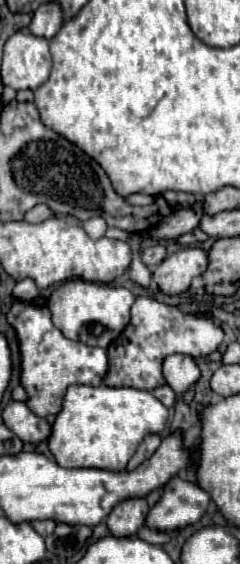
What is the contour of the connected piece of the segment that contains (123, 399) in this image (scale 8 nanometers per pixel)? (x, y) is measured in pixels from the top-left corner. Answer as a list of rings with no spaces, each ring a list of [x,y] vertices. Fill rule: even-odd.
[[[68,386],[62,402],[62,410],[58,412],[52,434],[48,438],[48,448],[54,454],[56,462],[64,468],[104,468],[112,472],[120,472],[126,468],[128,460],[136,452],[142,438],[150,432],[162,432],[168,420],[166,406],[152,406],[152,394],[136,388],[110,388],[110,386]]]

